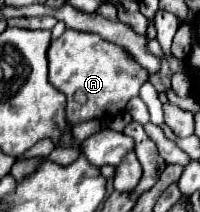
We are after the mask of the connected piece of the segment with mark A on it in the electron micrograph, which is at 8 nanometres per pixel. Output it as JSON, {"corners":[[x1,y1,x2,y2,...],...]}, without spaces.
{"corners":[[66,29,60,39,54,39,48,49,50,83,66,96,68,127,61,137,60,146,72,141,72,127,90,119,114,117,124,111,126,103,138,95,142,83,148,79,146,69,130,61,122,47,98,37,96,33,78,33]]}

